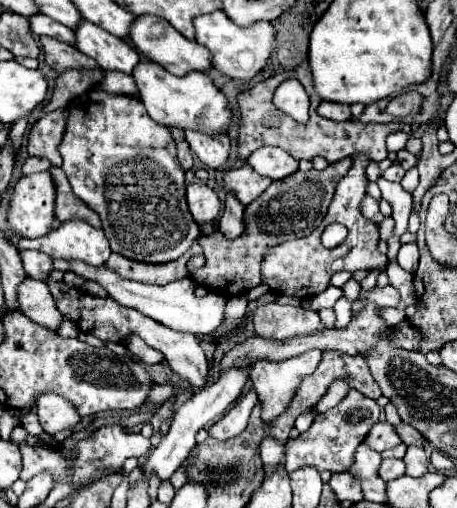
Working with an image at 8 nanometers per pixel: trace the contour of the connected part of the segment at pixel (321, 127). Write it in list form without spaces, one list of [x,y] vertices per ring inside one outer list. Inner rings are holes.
[[[282,70],[274,76],[270,76],[268,80],[258,82],[256,86],[252,86],[248,90],[242,90],[236,96],[236,100],[238,100],[238,114],[240,114],[240,130],[238,130],[238,140],[236,140],[240,160],[244,160],[256,148],[268,144],[268,146],[278,146],[278,148],[286,150],[296,160],[312,160],[314,156],[324,156],[328,162],[338,162],[346,156],[362,152],[368,158],[372,158],[374,162],[380,162],[388,156],[388,150],[384,144],[388,134],[406,132],[406,134],[412,135],[411,126],[402,124],[402,122],[360,124],[360,122],[350,122],[350,120],[348,122],[332,122],[332,120],[318,116],[316,106],[322,100],[314,94],[314,86],[310,86],[310,72],[308,70]],[[286,78],[298,78],[310,96],[310,120],[306,124],[298,124],[298,122],[290,120],[290,116],[286,116],[284,112],[280,112],[272,104],[272,94],[274,94],[276,86]]]

